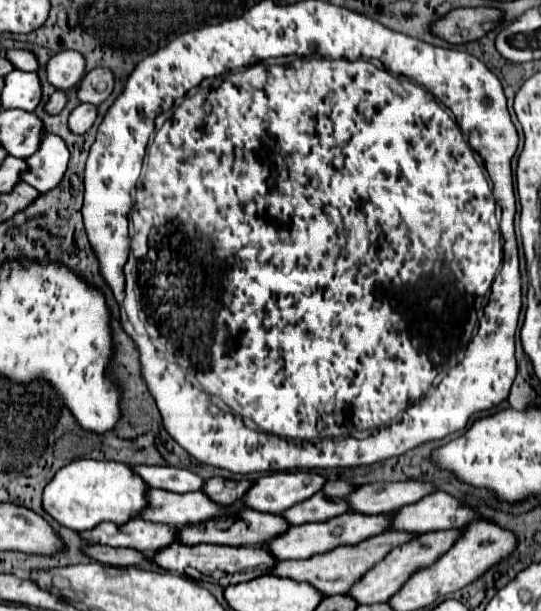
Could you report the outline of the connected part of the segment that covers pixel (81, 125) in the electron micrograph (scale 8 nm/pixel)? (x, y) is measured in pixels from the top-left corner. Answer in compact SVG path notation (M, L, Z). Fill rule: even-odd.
M77 105L69 115L69 131L73 135L83 135L95 121L97 107L93 105Z

